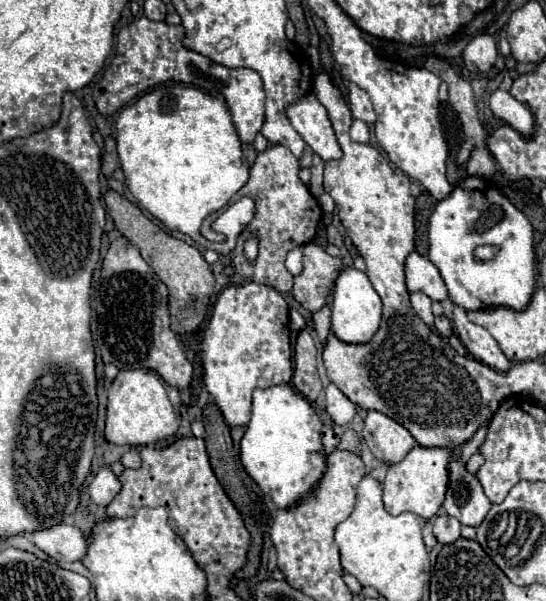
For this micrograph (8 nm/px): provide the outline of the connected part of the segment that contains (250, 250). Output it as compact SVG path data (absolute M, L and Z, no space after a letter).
M258 235L254 237L250 237L248 239L248 243L244 245L244 255L246 255L246 259L254 265L254 261L256 261L256 257L258 257L258 243L260 243L260 239L258 239Z

